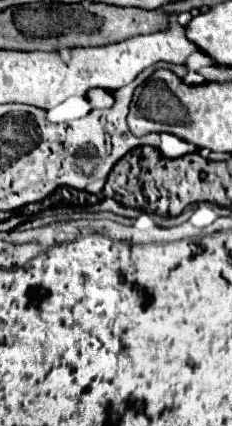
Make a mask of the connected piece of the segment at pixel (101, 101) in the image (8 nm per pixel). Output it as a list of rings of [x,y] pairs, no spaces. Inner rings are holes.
[[[91,89],[91,93],[87,95],[87,99],[89,99],[89,103],[91,103],[93,109],[107,109],[107,107],[111,107],[115,103],[113,95],[107,93],[107,91],[103,91],[103,89]]]

